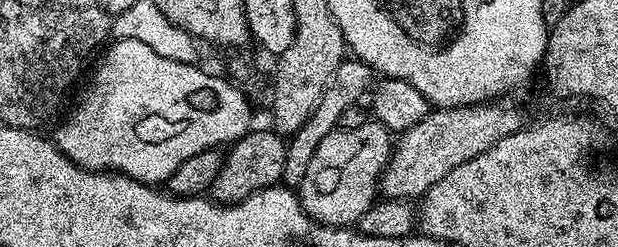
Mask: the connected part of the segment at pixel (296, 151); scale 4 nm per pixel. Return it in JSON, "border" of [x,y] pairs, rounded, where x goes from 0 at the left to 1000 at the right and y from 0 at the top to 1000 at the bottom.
{"border":[[[576,235],[553,243],[552,263],[542,283],[542,300],[536,300],[536,332],[529,332],[529,348],[523,364],[523,397],[516,397],[516,429],[510,429],[503,478],[481,534],[466,555],[461,587],[464,656],[458,672],[455,709],[455,745],[460,757],[476,769],[485,761],[490,717],[497,704],[497,672],[503,660],[503,640],[508,632],[516,575],[523,575],[523,559],[529,559],[529,543],[542,530],[549,494],[549,462],[555,462],[555,445],[561,445],[561,429],[583,421],[599,385],[605,336],[607,296],[597,263]]]}

